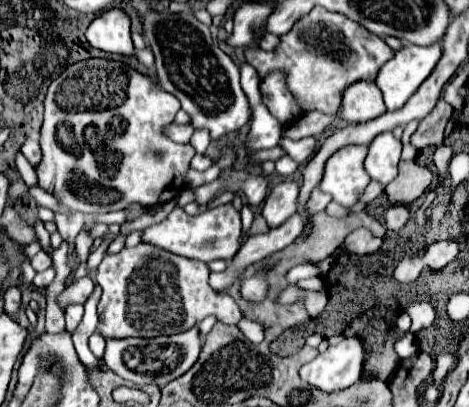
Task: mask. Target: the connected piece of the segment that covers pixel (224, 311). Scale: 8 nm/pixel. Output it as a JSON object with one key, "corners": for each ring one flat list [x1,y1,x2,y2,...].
{"corners":[[139,243,137,247,121,249,117,255,105,255,97,271,97,281,103,287,97,307,97,333,103,339,175,335,191,329,207,315,217,315,225,321,233,319,233,325,241,319,241,309,235,299,227,293,219,295,209,287,209,267,203,261,193,261]]}

